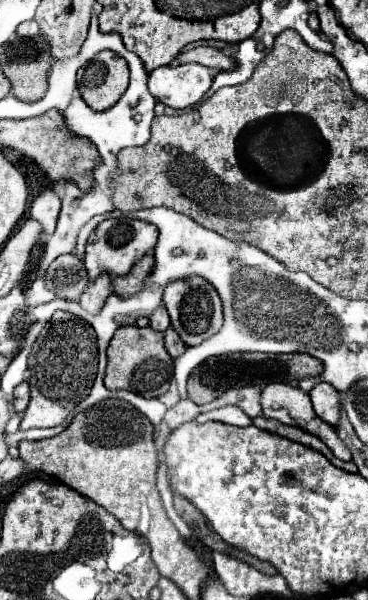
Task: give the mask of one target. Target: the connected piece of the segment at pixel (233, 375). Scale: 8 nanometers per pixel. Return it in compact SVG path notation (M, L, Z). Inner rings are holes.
M228 354L218 358L208 358L200 366L196 366L188 378L188 396L196 404L208 404L228 388L244 386L244 384L270 384L284 380L304 380L314 378L322 372L322 362L312 358L310 354Z

